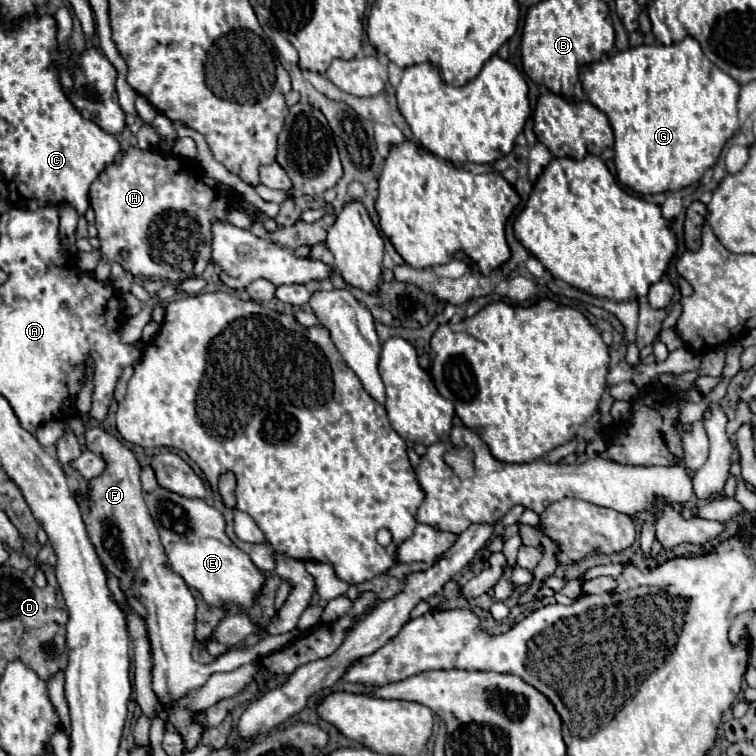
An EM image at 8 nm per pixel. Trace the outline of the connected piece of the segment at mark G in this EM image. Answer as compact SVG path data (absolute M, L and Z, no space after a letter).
M693 37L675 45L639 45L619 51L607 61L597 61L580 69L579 79L589 101L609 117L615 133L615 169L617 179L637 193L653 195L663 191L681 191L697 183L713 167L727 139L739 127L737 102L739 83L713 65Z

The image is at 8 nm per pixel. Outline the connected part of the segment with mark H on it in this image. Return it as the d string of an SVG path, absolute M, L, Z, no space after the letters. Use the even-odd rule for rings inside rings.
M129 147L123 151L119 163L111 163L99 173L91 185L89 197L95 211L95 225L99 229L101 253L109 261L119 263L133 277L177 283L191 275L199 277L205 271L211 261L211 221L227 223L227 213L239 209L239 195L229 185L203 173L197 161L183 161L181 157L161 153L163 151L159 149L141 151L139 147ZM123 251L127 257L121 255Z

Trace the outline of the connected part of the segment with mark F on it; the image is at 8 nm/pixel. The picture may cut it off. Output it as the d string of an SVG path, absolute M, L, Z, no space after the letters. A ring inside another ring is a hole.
M97 427L87 429L85 445L89 451L99 453L107 461L107 469L103 475L91 479L91 491L87 501L81 499L77 491L73 491L73 495L81 505L83 521L87 525L89 539L97 549L97 555L107 563L109 573L113 573L121 581L121 589L125 593L129 593L129 581L131 581L131 593L147 609L145 621L147 621L151 653L153 653L153 671L151 671L153 691L157 693L157 699L163 705L175 705L189 691L203 687L211 673L231 672L241 665L255 661L260 655L262 657L285 647L300 637L301 632L298 629L282 635L268 635L245 652L229 650L210 664L193 661L191 649L195 641L195 599L187 583L167 567L167 555L163 553L157 527L151 521L149 509L143 499L139 459L131 449L127 449L115 437L111 437L109 433ZM107 525L115 525L115 529L119 529L119 545L123 545L123 553L119 553L119 561L115 561L115 557L111 557L107 549L103 549L103 529L107 529Z

